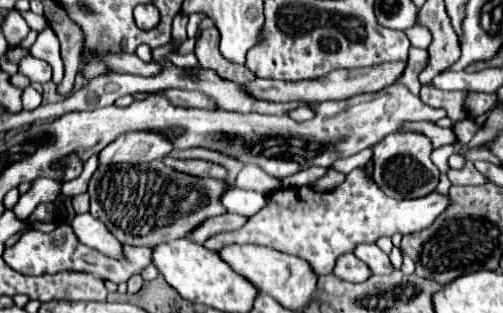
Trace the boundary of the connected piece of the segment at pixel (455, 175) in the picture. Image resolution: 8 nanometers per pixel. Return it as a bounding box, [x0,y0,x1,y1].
[447,164,485,184]

